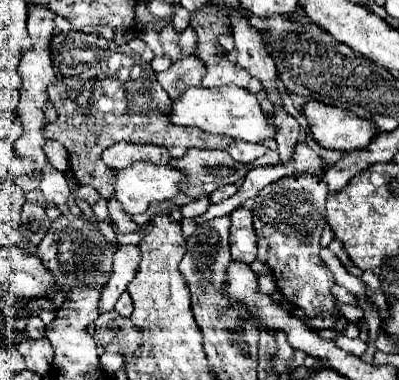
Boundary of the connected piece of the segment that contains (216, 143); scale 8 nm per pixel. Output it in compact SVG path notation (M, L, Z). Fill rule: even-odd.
M71 31L69 35L57 33L51 41L51 53L53 53L53 67L55 67L55 83L49 87L49 99L57 111L57 121L49 123L45 129L45 135L49 139L55 139L63 143L69 151L69 163L71 173L75 175L79 185L93 187L99 191L103 199L109 199L113 195L113 177L115 171L109 169L101 153L103 149L127 141L127 143L151 143L167 147L171 157L183 157L187 149L199 147L199 149L227 149L235 139L225 139L221 135L209 135L197 127L177 127L169 121L171 111L171 97L163 91L159 85L155 71L147 61L143 61L135 51L131 51L127 45L115 45L113 41L85 35Z

